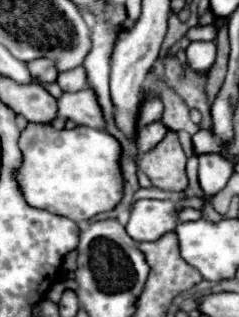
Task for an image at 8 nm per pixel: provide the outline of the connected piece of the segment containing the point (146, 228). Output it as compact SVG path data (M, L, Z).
M199 196L167 198L167 200L137 200L131 208L127 234L135 242L149 242L175 230L179 224L177 212L181 208L201 208L205 204Z

